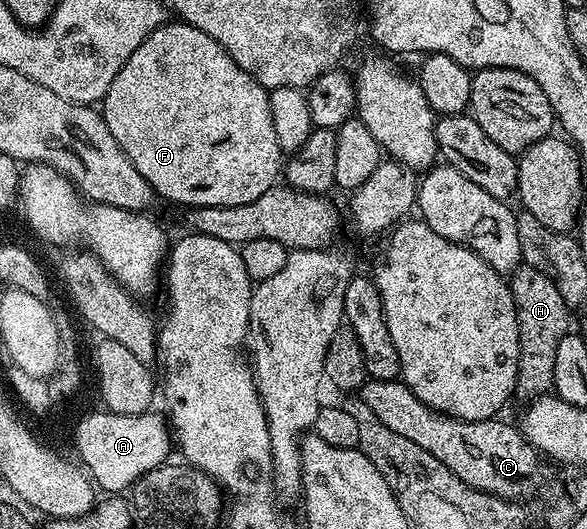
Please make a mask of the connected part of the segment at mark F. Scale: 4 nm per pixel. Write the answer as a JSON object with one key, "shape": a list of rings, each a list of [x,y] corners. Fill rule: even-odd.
{"shape":[[[164,22],[157,30],[153,30],[153,34],[149,34],[149,38],[145,38],[145,42],[141,42],[141,46],[137,46],[137,50],[133,50],[133,54],[129,54],[129,62],[125,62],[125,66],[121,66],[117,78],[113,78],[113,86],[109,86],[109,90],[103,95],[101,101],[105,126],[109,126],[109,134],[113,134],[113,138],[117,138],[117,146],[121,146],[121,150],[125,150],[129,162],[133,162],[133,166],[137,166],[141,178],[145,178],[145,182],[149,182],[156,197],[163,199],[164,196],[165,199],[172,200],[175,204],[183,204],[182,206],[186,206],[188,209],[240,206],[247,202],[253,202],[270,188],[276,187],[278,180],[275,179],[278,176],[280,179],[281,169],[285,164],[285,153],[277,142],[277,130],[273,130],[271,97],[268,89],[261,87],[248,72],[241,70],[241,66],[237,66],[237,62],[233,62],[231,55],[216,40],[209,38],[209,34],[205,34],[205,30],[197,30],[197,26],[192,24],[171,23]]]}

